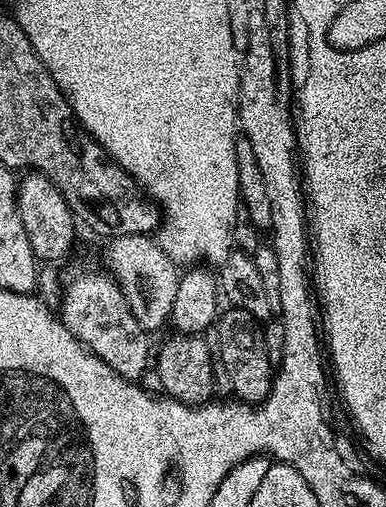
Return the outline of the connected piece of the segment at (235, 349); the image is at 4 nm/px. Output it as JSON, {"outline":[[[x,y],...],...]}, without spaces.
{"outline":[[[226,308],[221,311],[217,319],[217,330],[216,358],[221,369],[222,366],[226,369],[226,378],[230,381],[231,388],[234,389],[233,397],[247,404],[263,402],[274,386],[276,366],[268,356],[268,348],[264,344],[264,330],[259,319],[243,310]]]}

